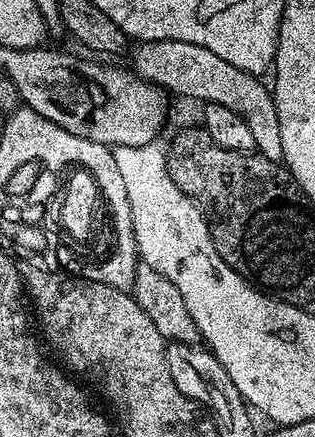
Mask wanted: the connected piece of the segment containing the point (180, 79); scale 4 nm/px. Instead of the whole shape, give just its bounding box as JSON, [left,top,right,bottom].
[131,41,282,162]

